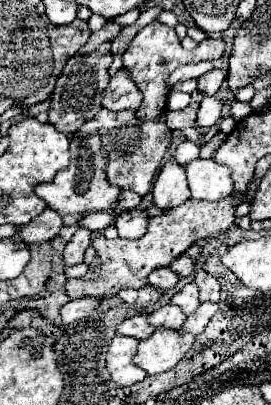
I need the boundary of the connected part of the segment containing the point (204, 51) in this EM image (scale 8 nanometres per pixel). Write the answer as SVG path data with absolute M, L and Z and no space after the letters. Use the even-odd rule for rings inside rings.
M153 21L149 23L147 27L143 27L135 37L133 41L129 43L127 51L123 53L123 67L131 73L133 81L137 83L139 91L143 93L143 103L137 111L137 117L143 117L143 119L153 119L153 117L159 117L159 113L165 109L165 101L167 101L167 77L171 75L171 71L175 71L179 65L185 65L185 63L199 63L199 61L215 61L223 55L225 51L225 45L221 39L213 39L213 37L207 37L203 39L193 51L187 51L181 47L181 41L175 33L175 29L159 23L159 21Z

